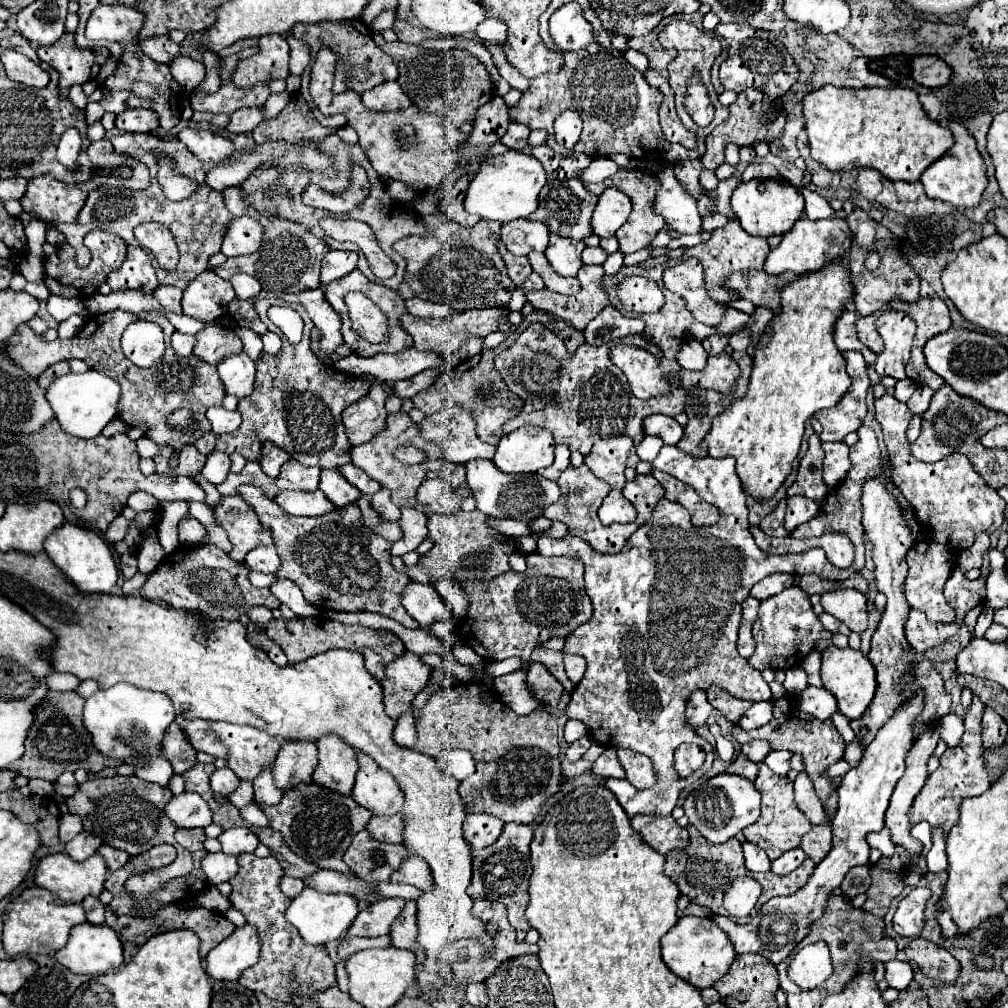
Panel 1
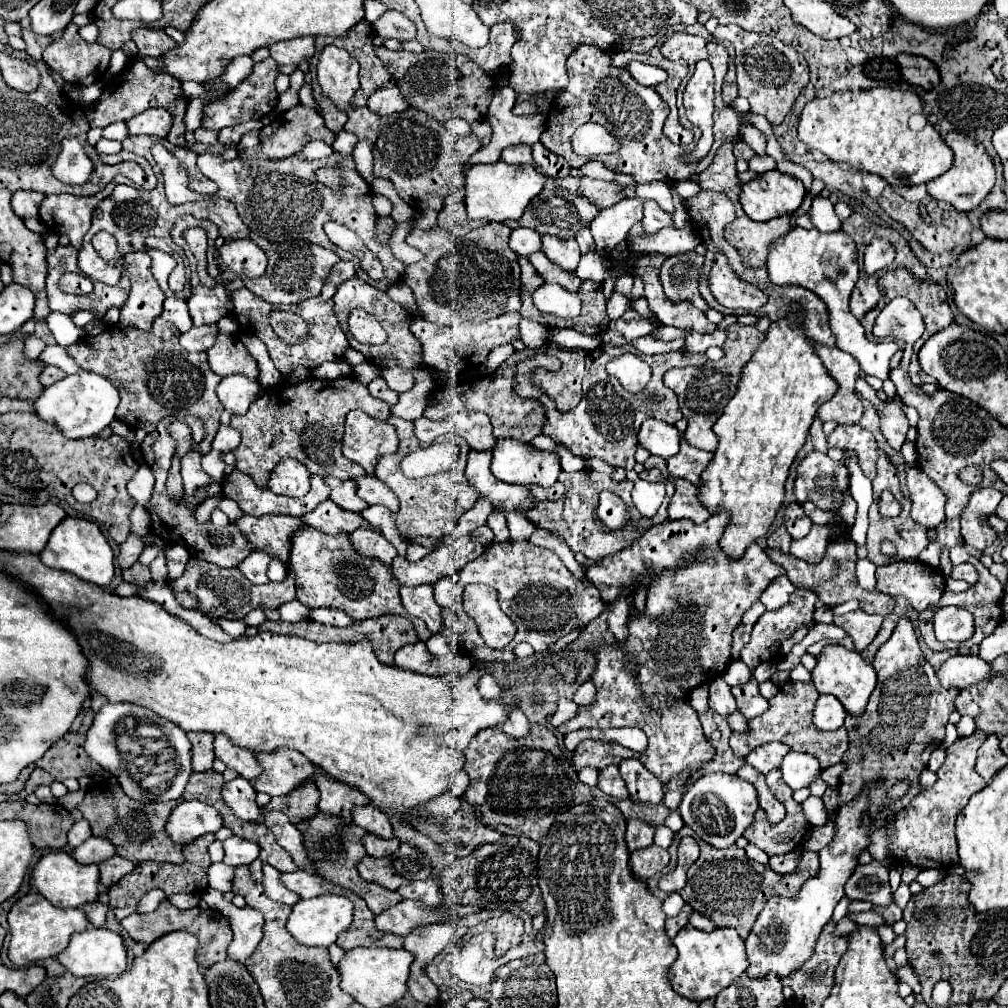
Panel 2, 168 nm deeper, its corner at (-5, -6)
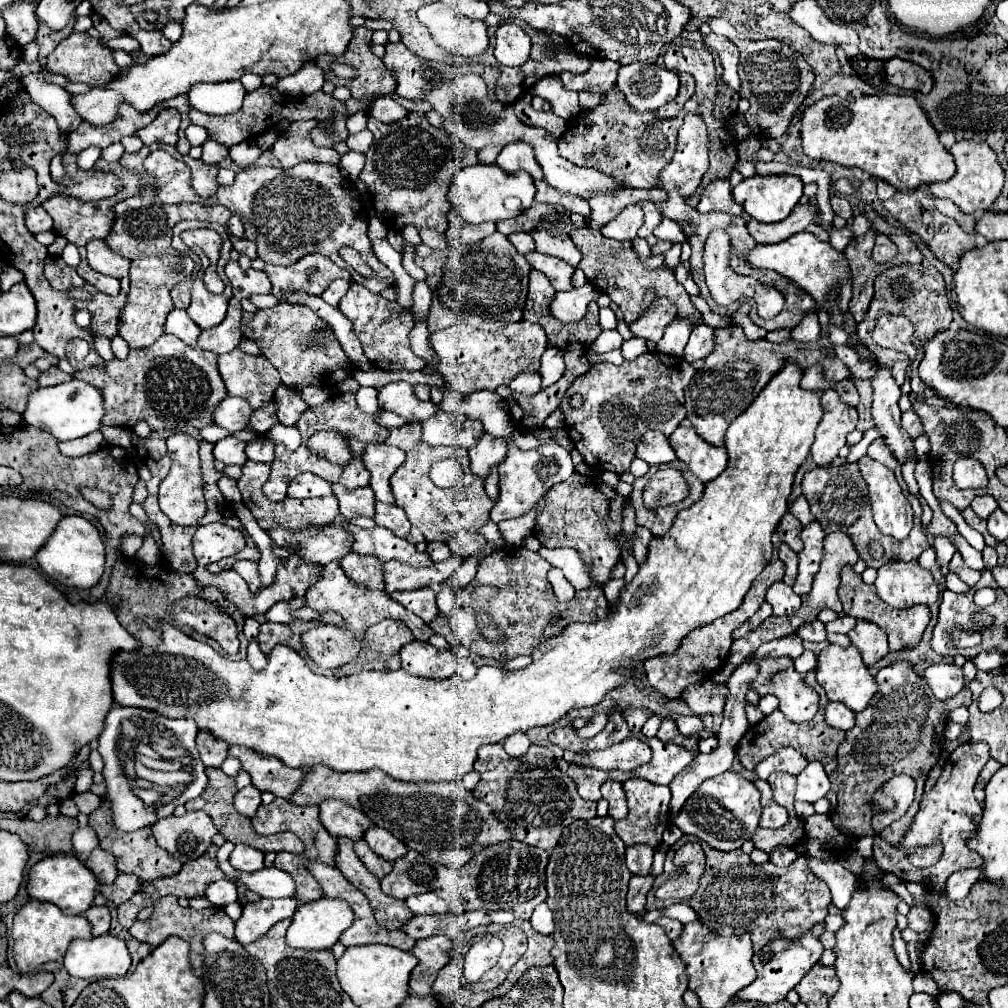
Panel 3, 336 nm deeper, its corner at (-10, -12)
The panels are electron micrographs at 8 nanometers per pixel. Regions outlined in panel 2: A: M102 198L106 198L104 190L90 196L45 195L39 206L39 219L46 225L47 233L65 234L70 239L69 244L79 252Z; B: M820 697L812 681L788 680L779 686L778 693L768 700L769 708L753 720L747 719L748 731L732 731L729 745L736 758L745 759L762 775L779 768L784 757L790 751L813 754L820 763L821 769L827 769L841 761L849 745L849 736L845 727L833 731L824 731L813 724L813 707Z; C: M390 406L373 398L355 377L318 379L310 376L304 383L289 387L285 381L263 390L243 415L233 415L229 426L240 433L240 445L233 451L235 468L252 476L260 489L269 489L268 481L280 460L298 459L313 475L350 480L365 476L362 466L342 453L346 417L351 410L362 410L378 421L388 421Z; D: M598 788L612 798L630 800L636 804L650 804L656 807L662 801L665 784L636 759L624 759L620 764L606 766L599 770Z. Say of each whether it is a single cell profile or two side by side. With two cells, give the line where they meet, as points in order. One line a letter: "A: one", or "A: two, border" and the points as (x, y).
A: one
B: two, border (791, 750), (782, 741), (774, 740), (758, 745), (744, 758)
C: one
D: two, border (617, 764), (619, 776), (629, 795)

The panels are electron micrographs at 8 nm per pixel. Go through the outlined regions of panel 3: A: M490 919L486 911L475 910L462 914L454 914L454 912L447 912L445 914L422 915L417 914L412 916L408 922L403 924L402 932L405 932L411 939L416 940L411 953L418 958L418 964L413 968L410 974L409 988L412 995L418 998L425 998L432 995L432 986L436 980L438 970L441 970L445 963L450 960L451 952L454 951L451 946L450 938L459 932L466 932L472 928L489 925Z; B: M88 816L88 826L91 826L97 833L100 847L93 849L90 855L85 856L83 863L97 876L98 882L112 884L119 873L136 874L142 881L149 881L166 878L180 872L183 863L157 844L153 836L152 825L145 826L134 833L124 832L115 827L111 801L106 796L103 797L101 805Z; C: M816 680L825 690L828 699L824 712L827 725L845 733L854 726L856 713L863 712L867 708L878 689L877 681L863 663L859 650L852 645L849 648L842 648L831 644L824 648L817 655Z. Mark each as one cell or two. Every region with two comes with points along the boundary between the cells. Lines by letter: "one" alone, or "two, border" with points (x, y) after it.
A: two, border (449, 938), (443, 934), (435, 934), (416, 940)
B: two, border (100, 847), (106, 849), (114, 857), (116, 868), (119, 872)
C: two, border (828, 701), (840, 701), (856, 712)

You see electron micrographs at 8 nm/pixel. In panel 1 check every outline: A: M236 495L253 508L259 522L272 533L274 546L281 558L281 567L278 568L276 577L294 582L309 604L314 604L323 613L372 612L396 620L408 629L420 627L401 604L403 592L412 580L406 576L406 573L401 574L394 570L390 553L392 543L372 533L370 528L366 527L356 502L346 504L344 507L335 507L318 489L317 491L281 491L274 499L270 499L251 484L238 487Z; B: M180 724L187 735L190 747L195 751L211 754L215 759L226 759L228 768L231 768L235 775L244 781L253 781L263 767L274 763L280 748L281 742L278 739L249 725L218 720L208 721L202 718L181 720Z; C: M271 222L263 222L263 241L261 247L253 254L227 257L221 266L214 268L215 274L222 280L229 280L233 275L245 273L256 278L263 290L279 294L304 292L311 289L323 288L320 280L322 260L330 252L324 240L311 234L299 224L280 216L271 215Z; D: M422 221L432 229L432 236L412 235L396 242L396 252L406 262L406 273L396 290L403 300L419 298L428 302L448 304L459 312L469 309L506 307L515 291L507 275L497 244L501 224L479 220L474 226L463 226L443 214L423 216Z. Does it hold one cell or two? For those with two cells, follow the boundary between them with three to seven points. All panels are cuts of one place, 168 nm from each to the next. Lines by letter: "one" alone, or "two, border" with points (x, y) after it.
A: two, border (274, 499), (283, 510), (292, 515), (312, 516), (324, 514), (336, 507)
B: two, border (209, 721), (208, 724), (216, 738), (226, 749), (226, 758)
C: one
D: one

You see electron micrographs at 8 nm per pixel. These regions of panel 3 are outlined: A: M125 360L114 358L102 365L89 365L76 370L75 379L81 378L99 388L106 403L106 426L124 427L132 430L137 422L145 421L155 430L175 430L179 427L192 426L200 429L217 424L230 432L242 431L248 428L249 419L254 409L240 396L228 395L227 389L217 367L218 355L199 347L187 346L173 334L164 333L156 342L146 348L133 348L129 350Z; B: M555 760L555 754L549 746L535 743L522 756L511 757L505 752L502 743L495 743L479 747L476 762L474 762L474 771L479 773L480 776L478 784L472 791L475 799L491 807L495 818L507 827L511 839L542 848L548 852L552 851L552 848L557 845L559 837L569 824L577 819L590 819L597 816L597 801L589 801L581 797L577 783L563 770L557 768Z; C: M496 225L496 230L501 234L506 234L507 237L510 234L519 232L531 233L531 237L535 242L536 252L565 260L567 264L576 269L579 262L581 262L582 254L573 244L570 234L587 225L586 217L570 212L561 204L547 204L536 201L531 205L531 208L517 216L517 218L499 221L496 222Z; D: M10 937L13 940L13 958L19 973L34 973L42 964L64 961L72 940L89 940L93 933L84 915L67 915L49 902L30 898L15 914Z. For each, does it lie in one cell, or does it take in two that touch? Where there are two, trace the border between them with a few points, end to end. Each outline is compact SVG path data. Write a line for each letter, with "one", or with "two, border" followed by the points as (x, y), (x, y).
A: two, border (227, 394), (213, 412), (212, 419), (214, 423)
B: one
C: two, border (529, 232), (543, 230), (569, 236)
D: one

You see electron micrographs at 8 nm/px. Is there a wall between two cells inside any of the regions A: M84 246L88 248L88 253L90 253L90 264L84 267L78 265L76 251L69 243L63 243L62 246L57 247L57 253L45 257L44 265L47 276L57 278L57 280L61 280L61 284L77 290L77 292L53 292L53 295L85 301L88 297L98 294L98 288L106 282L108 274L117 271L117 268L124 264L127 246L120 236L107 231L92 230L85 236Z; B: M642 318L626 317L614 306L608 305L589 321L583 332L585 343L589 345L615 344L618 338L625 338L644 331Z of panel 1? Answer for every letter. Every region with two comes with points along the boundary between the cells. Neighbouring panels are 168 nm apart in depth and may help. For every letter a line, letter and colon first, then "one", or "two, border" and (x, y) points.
A: one
B: one

